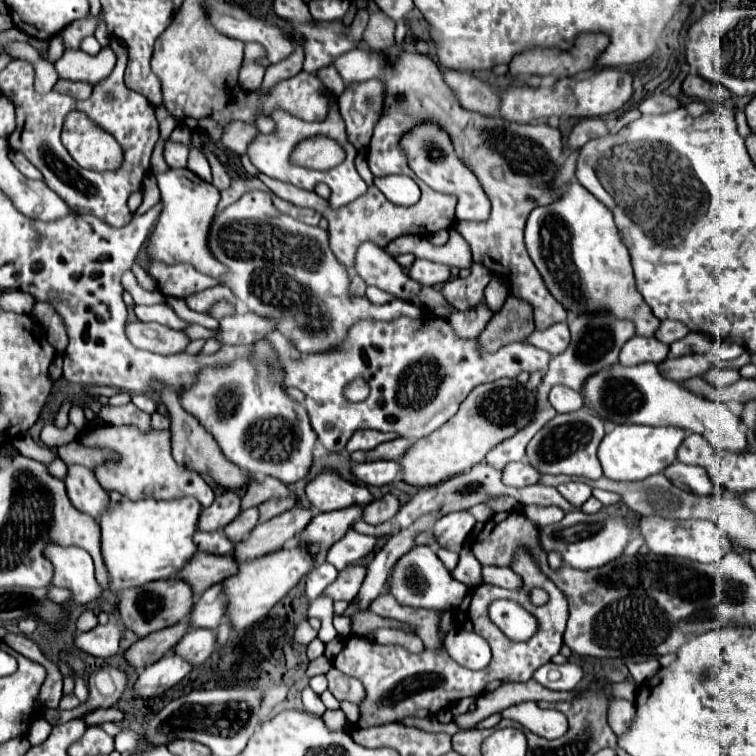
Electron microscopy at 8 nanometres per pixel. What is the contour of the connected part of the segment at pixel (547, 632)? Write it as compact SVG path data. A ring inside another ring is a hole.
M519 546L515 550L515 558L510 568L521 576L523 580L521 590L503 590L497 586L481 584L472 594L472 599L465 598L455 612L459 628L473 630L489 642L493 650L493 664L489 664L489 668L485 670L473 672L463 668L461 664L455 664L455 660L447 656L447 650L443 646L439 648L439 652L423 650L421 654L413 654L397 644L381 646L365 636L349 636L345 640L343 650L333 658L333 666L351 678L361 678L365 686L367 698L361 704L361 720L357 722L357 726L369 728L375 724L397 722L403 720L405 716L417 716L417 718L435 716L439 710L449 708L463 696L483 696L493 692L505 682L529 680L537 668L541 668L543 664L547 664L547 660L558 654L563 645L563 630L569 616L567 600L563 592L541 572L532 558L531 552L525 546ZM533 588L545 590L549 594L549 602L543 606L535 606L529 598L530 589ZM495 598L513 598L537 618L539 630L531 640L527 642L509 640L507 646L507 636L495 624L491 624L487 616L487 606Z

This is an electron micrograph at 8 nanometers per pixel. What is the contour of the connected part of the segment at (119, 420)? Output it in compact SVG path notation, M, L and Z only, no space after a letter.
M133 402L125 406L103 406L99 418L103 418L111 426L135 426L141 432L151 430L151 416L135 408Z

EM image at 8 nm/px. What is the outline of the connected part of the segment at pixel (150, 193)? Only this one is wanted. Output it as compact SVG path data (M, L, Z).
M153 175L145 176L142 182L143 202L135 212L135 215L142 215L152 208L160 200L160 191Z

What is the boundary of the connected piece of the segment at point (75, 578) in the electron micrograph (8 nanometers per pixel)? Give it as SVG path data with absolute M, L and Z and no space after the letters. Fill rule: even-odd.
M49 544L45 556L53 562L53 586L69 588L73 592L73 602L89 604L101 596L101 586L95 582L93 560L83 548L61 548Z

